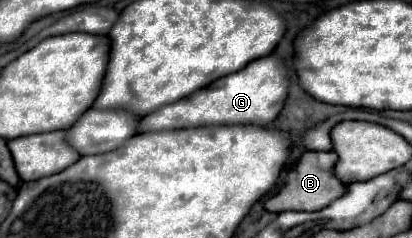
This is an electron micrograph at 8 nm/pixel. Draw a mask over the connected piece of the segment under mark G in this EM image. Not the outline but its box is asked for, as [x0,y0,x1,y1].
[137,55,287,133]

